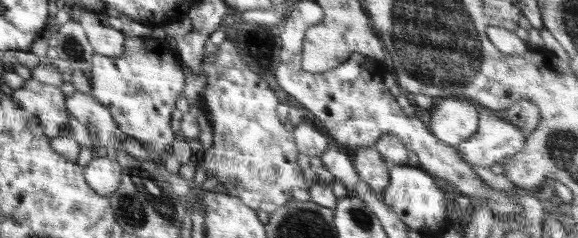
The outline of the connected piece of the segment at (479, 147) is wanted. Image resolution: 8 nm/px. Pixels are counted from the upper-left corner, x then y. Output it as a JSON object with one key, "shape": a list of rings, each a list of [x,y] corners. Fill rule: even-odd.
{"shape":[[[479,106],[478,110],[478,129],[474,136],[455,147],[463,162],[469,167],[491,167],[506,156],[523,151],[528,136],[525,131],[505,120],[496,110],[485,106]]]}

